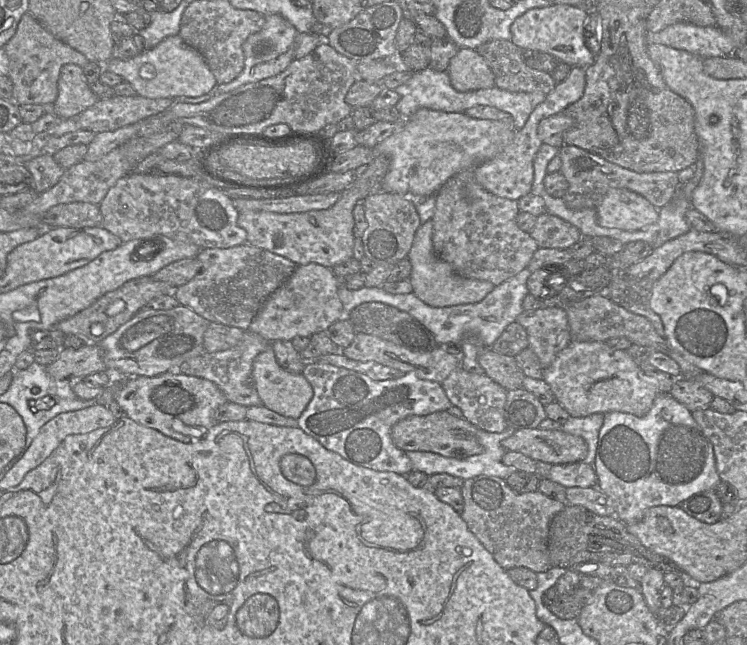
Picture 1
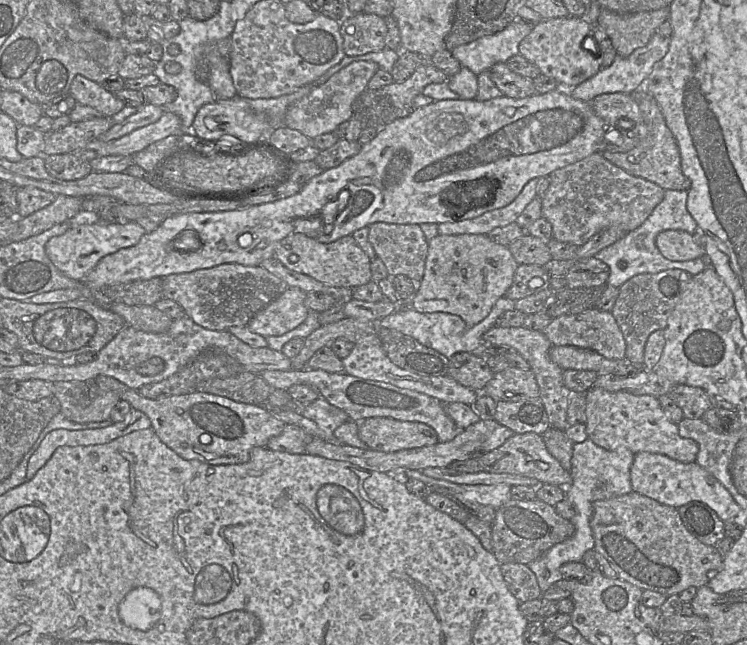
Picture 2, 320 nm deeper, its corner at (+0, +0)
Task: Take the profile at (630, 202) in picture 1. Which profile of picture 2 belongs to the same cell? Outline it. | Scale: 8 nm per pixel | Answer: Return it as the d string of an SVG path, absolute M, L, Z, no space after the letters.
M665 230L655 239L660 253L672 261L688 261L705 258L705 247L702 248L694 241L692 234L682 230Z

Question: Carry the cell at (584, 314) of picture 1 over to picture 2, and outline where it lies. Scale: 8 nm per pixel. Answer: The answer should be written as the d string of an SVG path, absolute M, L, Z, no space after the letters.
M593 308L579 314L553 318L542 331L553 346L576 346L593 350L607 359L626 358L626 342L612 312Z

